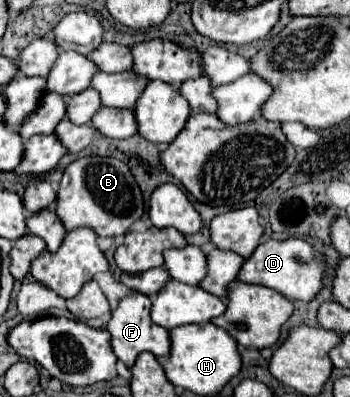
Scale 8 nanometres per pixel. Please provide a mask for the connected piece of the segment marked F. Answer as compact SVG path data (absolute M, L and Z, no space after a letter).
M129 293L127 297L123 297L117 305L117 309L113 309L111 319L107 323L107 331L111 335L111 347L117 359L121 359L127 367L131 367L137 359L139 353L149 351L155 357L159 355L167 355L169 353L169 331L165 327L159 327L151 321L149 317L149 307L151 307L151 299L143 293Z

